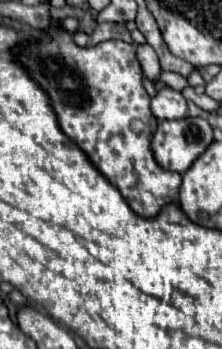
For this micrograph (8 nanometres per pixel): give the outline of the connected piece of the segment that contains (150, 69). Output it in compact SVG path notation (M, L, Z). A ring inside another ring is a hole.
M141 44L137 46L137 58L141 62L141 68L143 68L143 74L151 80L151 82L157 82L161 78L161 66L159 66L159 60L157 60L157 54L155 50L149 46L149 44Z

